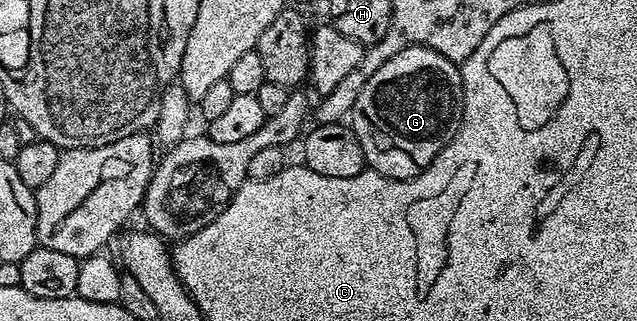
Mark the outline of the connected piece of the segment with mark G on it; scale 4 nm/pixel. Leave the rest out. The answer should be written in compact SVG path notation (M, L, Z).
M419 45L394 53L394 57L362 85L362 93L358 93L358 101L350 112L350 126L362 145L365 164L388 179L414 179L422 174L434 157L448 147L463 120L464 90L459 66L442 57L442 53Z

